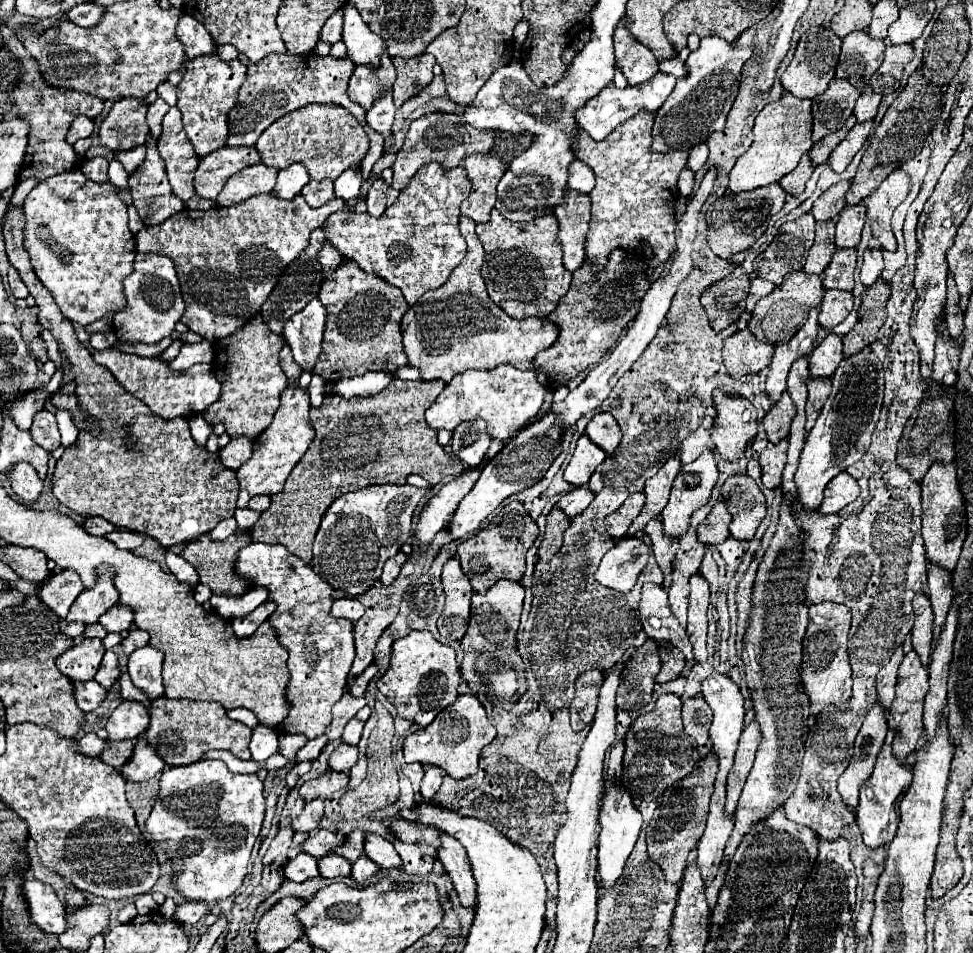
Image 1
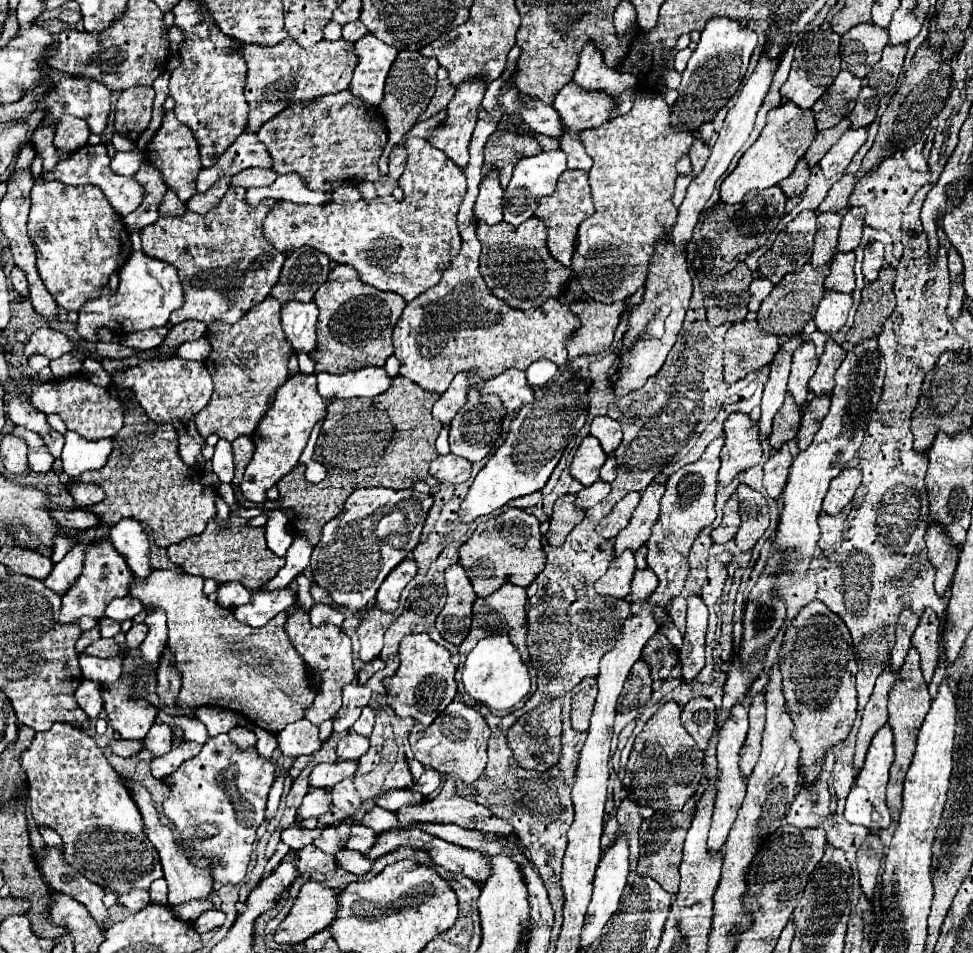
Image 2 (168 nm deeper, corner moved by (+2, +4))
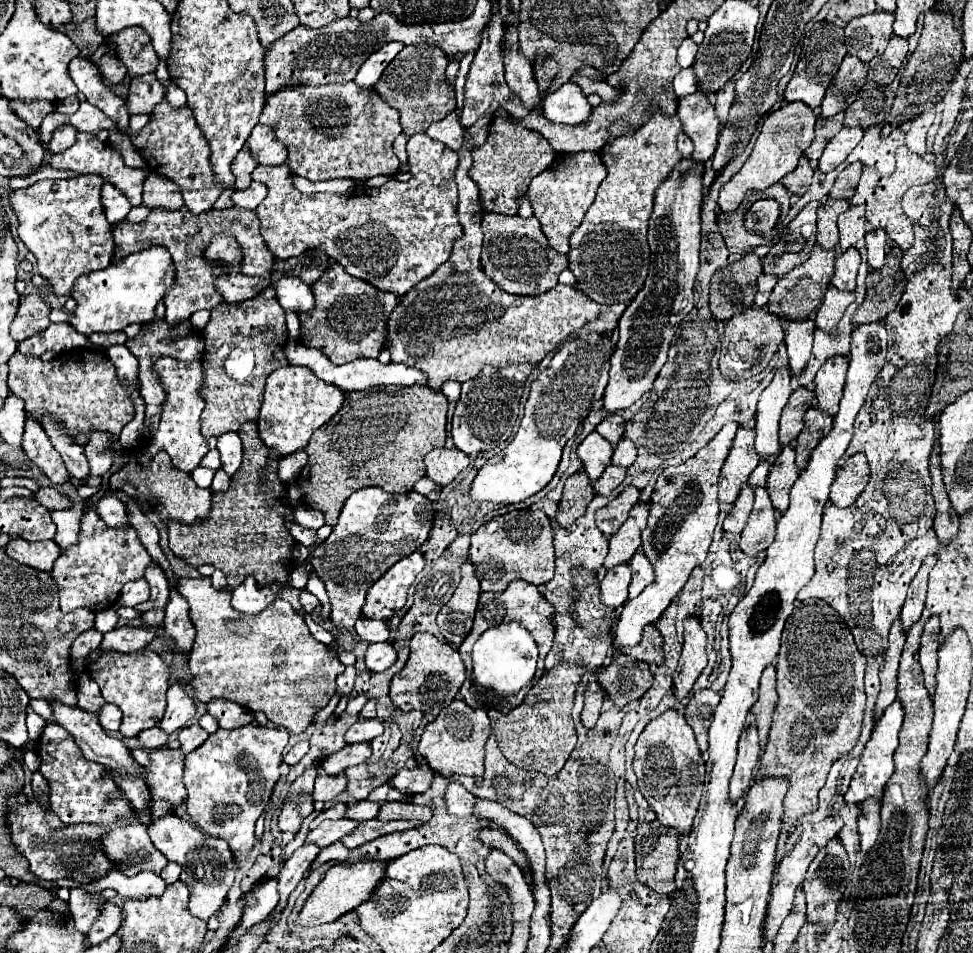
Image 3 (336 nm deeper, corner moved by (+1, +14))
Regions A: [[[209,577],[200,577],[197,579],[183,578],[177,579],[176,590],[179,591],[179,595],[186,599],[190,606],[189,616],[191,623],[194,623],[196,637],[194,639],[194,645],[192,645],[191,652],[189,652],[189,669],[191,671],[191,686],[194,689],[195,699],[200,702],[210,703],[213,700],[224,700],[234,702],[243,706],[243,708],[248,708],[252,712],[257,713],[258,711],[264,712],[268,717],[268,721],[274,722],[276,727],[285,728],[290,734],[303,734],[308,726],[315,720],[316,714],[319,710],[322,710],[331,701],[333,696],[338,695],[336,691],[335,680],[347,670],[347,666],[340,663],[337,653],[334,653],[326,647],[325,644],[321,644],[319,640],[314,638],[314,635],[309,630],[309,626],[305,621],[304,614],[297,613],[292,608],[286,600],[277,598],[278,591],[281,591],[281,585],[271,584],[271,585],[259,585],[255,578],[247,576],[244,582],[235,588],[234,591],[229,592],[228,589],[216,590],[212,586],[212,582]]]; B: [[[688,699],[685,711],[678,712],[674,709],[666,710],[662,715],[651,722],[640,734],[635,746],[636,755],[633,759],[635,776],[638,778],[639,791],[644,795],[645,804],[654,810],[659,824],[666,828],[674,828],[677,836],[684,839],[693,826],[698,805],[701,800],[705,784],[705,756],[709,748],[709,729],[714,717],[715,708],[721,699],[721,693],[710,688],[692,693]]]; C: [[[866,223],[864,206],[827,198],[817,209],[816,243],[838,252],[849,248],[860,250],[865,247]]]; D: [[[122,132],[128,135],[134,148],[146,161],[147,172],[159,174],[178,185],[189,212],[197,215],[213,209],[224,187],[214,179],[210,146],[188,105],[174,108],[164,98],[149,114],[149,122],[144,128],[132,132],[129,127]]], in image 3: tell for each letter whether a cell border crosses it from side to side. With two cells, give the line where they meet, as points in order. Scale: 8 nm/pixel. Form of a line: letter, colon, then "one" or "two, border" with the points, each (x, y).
A: two, border (232, 593), (230, 604), (238, 611), (244, 613), (256, 613), (277, 598)
B: two, border (682, 712), (685, 722), (693, 732), (697, 747), (704, 756)
C: two, border (851, 205), (836, 220), (838, 249)
D: one

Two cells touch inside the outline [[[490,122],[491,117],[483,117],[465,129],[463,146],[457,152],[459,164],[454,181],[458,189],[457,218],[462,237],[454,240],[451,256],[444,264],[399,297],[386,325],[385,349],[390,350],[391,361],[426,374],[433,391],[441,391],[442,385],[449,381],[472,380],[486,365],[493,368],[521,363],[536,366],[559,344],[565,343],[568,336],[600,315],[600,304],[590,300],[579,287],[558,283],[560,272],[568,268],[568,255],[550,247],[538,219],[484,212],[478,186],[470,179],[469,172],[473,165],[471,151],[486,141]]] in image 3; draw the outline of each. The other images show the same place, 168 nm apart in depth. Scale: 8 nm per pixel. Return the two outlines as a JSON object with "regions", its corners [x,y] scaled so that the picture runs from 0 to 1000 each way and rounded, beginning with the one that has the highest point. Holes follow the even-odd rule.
{"regions":[[[[496,123],[478,135],[476,153],[470,159],[472,172],[468,178],[467,190],[471,198],[470,229],[476,242],[475,249],[467,252],[464,269],[456,277],[450,279],[443,290],[430,296],[415,311],[410,312],[397,341],[396,366],[401,367],[402,379],[429,386],[438,392],[441,407],[445,410],[453,410],[454,404],[461,400],[477,402],[485,399],[499,383],[507,386],[535,381],[551,384],[571,367],[575,361],[581,360],[584,353],[617,331],[617,319],[606,315],[593,300],[580,300],[575,297],[570,302],[552,311],[531,311],[513,302],[495,284],[494,234],[498,222],[493,213],[491,195],[483,188],[482,180],[486,173],[484,158],[499,148],[504,128],[505,123]]],[[[498,224],[495,229],[494,280],[508,297],[531,311],[552,311],[570,302],[576,285],[584,281],[584,268],[568,262],[550,228],[534,229]]]]}

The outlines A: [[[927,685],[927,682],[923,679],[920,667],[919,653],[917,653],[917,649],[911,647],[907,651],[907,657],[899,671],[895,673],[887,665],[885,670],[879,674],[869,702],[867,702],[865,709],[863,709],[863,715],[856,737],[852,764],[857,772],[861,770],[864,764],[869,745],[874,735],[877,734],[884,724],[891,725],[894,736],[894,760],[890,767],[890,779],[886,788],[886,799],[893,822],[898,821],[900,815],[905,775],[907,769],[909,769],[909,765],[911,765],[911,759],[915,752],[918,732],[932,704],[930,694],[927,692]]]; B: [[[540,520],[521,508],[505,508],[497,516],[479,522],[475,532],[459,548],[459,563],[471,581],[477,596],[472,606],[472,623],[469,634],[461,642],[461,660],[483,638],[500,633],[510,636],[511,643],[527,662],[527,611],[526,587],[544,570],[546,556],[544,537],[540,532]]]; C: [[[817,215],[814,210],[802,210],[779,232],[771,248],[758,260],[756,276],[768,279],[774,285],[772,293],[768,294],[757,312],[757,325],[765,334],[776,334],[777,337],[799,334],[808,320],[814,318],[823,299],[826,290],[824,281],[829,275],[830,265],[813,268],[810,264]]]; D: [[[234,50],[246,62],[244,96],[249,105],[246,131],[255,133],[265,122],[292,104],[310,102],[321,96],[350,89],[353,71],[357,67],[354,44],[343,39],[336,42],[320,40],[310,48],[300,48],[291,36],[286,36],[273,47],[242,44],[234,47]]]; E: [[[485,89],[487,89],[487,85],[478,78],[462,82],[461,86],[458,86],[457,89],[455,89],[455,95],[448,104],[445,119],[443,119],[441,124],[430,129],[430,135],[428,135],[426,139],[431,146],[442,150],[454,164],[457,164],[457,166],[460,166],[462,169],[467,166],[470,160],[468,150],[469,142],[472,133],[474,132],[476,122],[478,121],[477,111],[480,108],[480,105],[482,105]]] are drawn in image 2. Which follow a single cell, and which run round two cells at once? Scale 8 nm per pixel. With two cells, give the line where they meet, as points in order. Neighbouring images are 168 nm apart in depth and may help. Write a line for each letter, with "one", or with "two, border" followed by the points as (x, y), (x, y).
A: two, border (896, 672), (896, 678), (888, 691), (888, 723)
B: two, border (525, 588), (521, 585), (507, 582), (488, 595), (477, 597)
C: two, border (809, 263), (805, 263), (795, 271), (790, 271), (774, 285)
D: one
E: one

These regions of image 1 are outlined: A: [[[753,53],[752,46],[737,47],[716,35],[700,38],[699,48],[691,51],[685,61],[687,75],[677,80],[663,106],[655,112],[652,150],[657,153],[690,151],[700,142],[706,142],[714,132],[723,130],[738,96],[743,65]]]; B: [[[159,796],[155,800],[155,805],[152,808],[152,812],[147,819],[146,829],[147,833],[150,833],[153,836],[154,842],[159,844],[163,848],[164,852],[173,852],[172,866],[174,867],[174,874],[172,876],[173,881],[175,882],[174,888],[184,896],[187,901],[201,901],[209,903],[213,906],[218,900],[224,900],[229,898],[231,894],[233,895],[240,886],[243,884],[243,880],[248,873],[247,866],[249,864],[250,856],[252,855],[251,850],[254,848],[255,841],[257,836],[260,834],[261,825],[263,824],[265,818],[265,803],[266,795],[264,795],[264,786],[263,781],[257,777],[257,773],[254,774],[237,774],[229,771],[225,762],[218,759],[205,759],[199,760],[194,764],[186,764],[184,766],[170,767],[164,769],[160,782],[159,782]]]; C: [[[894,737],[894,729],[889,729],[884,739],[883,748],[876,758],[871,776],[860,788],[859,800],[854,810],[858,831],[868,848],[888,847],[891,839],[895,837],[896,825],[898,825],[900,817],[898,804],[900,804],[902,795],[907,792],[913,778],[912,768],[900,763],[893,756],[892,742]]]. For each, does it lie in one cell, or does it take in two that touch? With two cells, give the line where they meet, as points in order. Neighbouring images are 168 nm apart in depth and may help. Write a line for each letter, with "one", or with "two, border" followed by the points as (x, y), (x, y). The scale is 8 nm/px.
A: one
B: one
C: one

